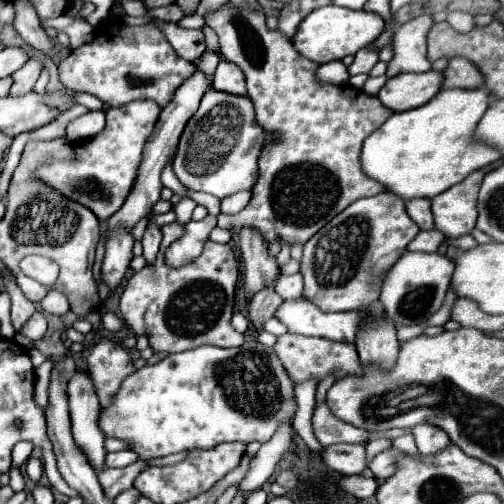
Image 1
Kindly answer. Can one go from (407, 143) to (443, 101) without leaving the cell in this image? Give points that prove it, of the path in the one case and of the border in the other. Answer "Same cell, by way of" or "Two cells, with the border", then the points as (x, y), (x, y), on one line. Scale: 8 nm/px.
Same cell, by way of (419, 126)

